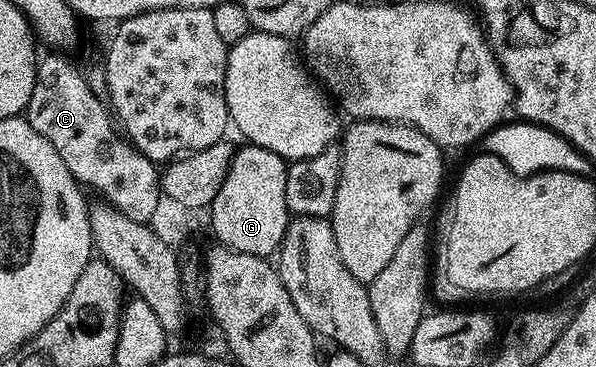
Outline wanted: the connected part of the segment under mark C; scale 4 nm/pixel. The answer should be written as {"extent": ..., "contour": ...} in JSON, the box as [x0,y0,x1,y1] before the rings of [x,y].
{"extent":[24,51,163,223],"contour":[[[50,51],[47,57],[39,56],[38,82],[32,87],[32,95],[24,110],[26,122],[36,131],[40,131],[40,135],[44,135],[44,139],[48,139],[52,147],[56,147],[56,155],[64,159],[64,167],[68,167],[68,171],[79,185],[87,190],[95,189],[105,204],[116,207],[121,213],[128,215],[128,219],[149,223],[155,214],[157,201],[163,197],[159,166],[149,161],[119,132],[112,120],[111,110],[104,104],[103,98],[97,97],[92,87],[88,87],[85,72],[81,68],[78,70],[66,57],[69,56],[62,51]]]}

